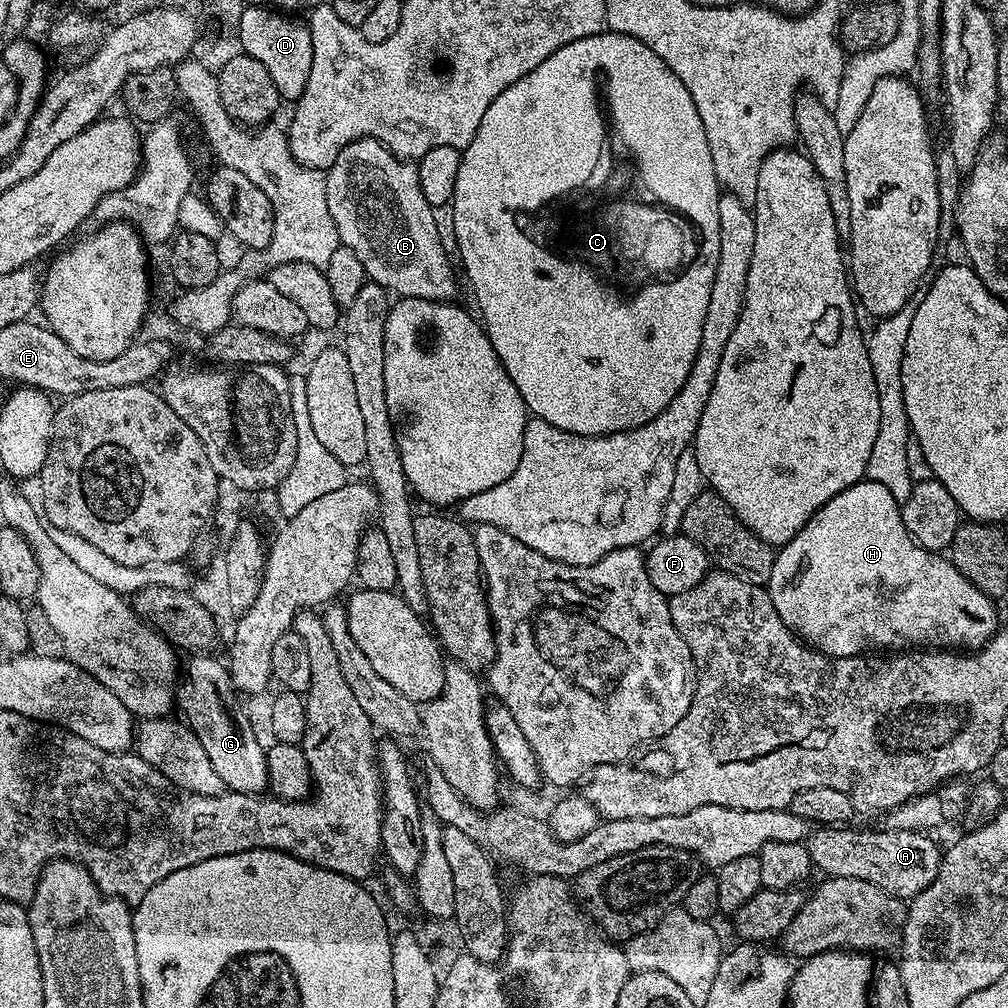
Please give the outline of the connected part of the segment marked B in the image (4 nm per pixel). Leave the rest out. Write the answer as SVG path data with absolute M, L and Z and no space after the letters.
M376 140L350 142L326 169L326 206L330 206L330 218L334 218L341 245L354 250L371 283L379 284L397 297L413 296L441 302L457 299L456 272L448 261L451 260L450 254L442 250L442 242L438 242L433 207L426 202L426 198L422 198L415 163L400 159Z

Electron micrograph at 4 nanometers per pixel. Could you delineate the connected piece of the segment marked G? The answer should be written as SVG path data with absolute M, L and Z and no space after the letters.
M196 654L191 657L188 669L183 669L183 679L176 690L176 704L188 717L186 723L202 742L206 758L210 758L218 778L222 778L225 789L238 794L259 796L269 791L265 745L260 745L256 728L240 709L238 693L232 687L230 673L223 659L215 660L212 654Z

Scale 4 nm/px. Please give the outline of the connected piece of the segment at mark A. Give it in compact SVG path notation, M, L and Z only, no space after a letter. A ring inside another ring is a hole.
M820 826L809 835L806 847L810 854L810 862L817 873L831 878L858 878L862 882L870 882L870 886L878 886L886 894L905 902L911 902L934 878L940 869L942 855L941 845L931 840L931 835L914 830L898 830L897 828L881 827L881 832L859 832L856 826Z

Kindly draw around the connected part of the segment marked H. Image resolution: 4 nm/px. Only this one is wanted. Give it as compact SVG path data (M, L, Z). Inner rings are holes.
M862 479L854 486L839 492L830 502L826 502L813 514L810 522L790 538L790 542L782 545L776 552L774 570L770 570L770 578L766 585L770 602L774 602L774 610L778 610L778 618L805 644L823 652L826 656L858 656L869 650L975 650L984 647L998 631L996 625L996 608L993 597L982 594L978 586L974 586L955 566L947 555L926 550L916 542L906 530L902 522L900 504L886 490L886 486L878 486L878 482Z

